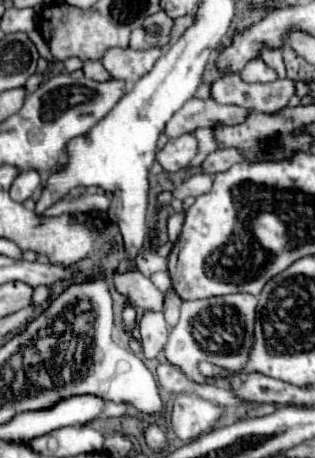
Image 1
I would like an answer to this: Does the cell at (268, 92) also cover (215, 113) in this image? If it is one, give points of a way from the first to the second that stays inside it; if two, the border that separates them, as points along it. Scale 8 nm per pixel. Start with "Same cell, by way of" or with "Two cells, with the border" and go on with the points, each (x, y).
Two cells, with the border (208, 96), (211, 99), (213, 99), (213, 101), (216, 101), (218, 104), (242, 107), (245, 109), (250, 109), (252, 112)

